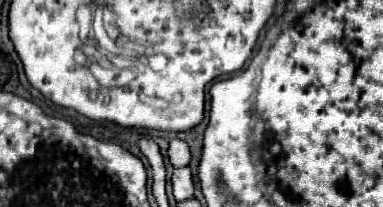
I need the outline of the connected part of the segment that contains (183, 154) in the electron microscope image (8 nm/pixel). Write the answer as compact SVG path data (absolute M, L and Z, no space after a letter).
M171 139L169 143L169 161L175 169L179 167L187 167L189 161L191 161L191 155L189 155L189 147L185 141L181 139Z

